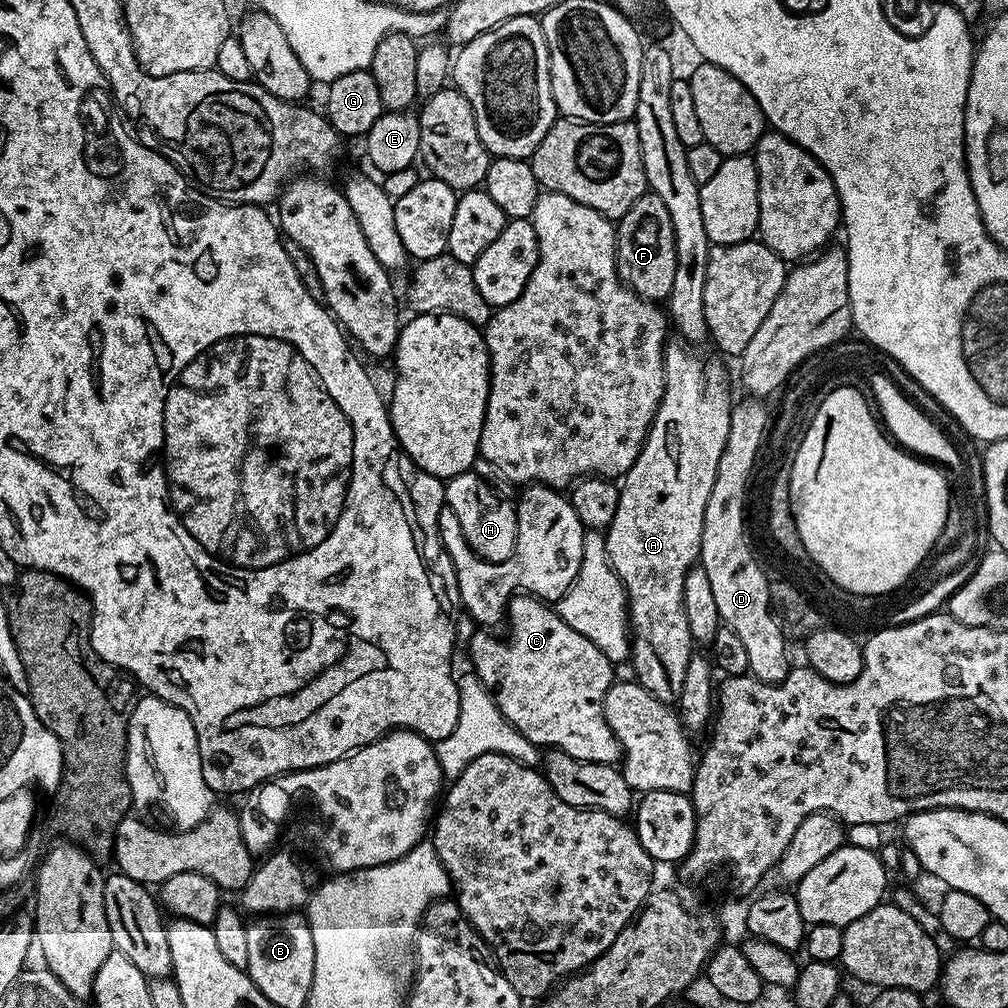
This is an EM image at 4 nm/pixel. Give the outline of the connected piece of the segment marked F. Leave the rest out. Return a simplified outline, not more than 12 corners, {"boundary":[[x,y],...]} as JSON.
{"boundary":[[646,194],[616,224],[616,272],[644,300],[674,286],[674,226]]}

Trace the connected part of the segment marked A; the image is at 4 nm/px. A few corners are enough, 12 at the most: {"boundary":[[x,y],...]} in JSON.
{"boundary":[[684,342],[606,529],[635,679],[682,694],[682,582],[730,434],[728,372]]}

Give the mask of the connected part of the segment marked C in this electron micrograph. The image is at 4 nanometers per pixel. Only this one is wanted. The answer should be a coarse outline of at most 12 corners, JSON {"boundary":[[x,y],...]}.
{"boundary":[[535,596],[471,671],[530,743],[615,765],[614,666]]}

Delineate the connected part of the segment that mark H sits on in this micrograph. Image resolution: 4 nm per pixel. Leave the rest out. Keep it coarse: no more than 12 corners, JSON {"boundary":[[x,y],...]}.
{"boundary":[[474,470],[445,481],[445,507],[481,558],[509,563],[515,505]]}

